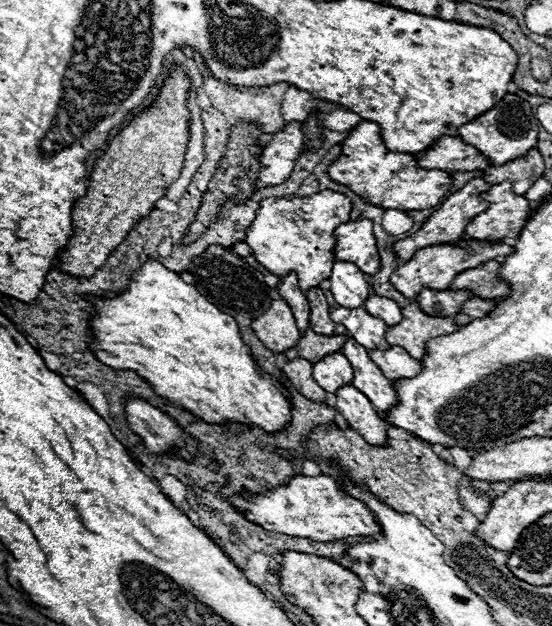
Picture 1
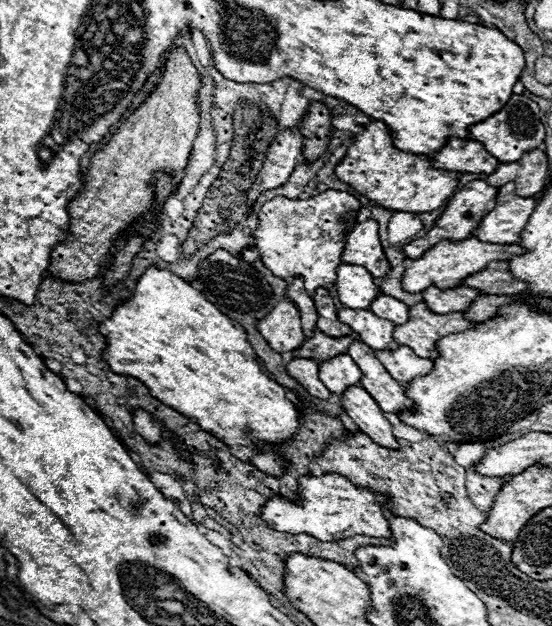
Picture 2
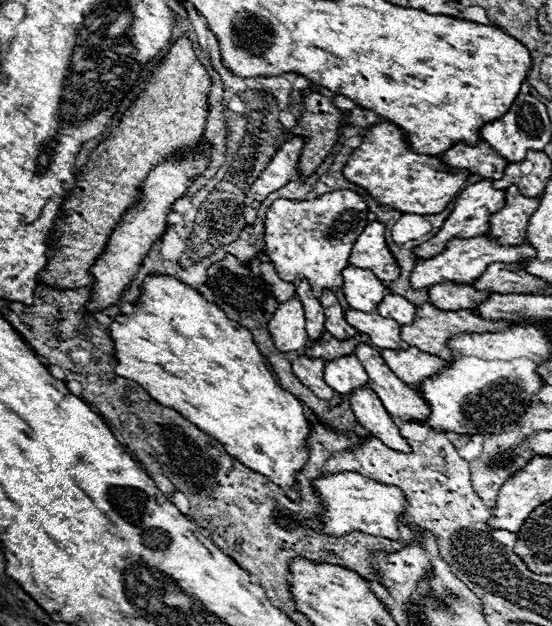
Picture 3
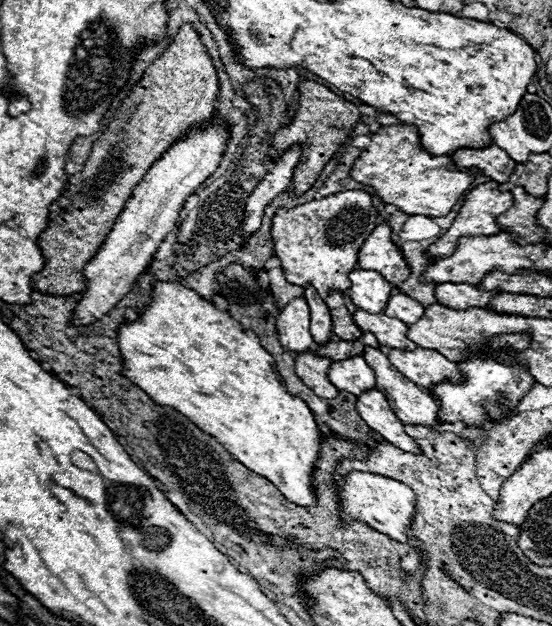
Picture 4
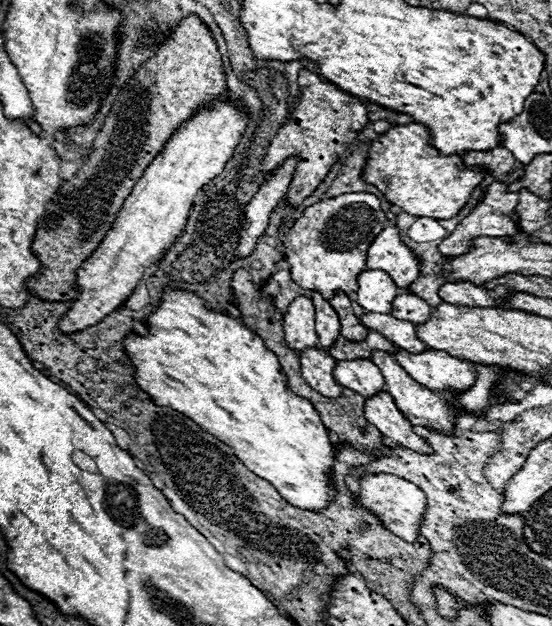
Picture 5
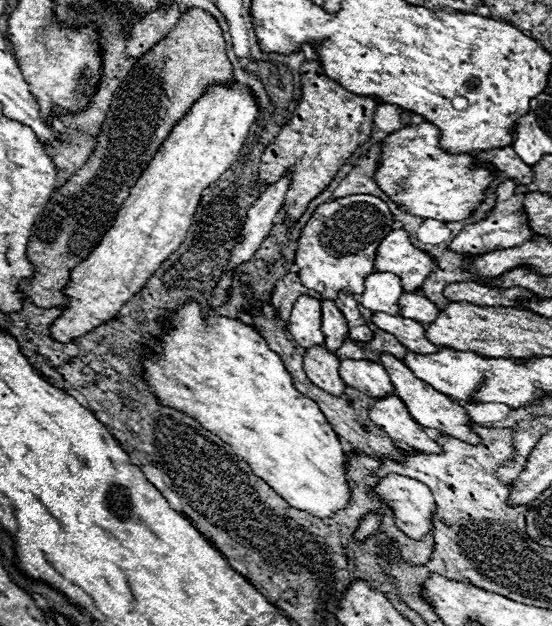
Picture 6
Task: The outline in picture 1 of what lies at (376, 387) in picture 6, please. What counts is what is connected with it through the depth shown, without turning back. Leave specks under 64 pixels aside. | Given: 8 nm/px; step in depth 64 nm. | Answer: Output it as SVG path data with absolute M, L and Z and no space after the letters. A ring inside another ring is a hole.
M328 354L320 362L312 364L314 380L326 392L336 392L340 386L352 382L352 366L344 354Z

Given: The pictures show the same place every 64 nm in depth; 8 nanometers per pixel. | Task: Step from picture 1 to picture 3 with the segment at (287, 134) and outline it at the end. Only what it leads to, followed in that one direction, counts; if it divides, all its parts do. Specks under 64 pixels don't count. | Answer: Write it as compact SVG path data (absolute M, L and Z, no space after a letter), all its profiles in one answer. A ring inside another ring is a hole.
M296 136L286 138L278 146L274 156L270 158L270 162L264 168L264 172L260 174L260 178L250 186L250 190L246 194L246 202L244 202L244 218L248 224L254 224L256 212L258 212L258 206L262 204L262 200L270 192L278 190L280 186L284 186L286 182L290 182L296 176L302 144L304 144L302 138L296 138Z

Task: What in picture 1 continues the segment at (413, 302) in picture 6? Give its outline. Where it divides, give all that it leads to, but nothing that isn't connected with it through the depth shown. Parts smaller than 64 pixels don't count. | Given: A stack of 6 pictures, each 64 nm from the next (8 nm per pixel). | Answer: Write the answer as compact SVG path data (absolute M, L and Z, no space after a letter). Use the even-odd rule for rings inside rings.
M370 294L368 300L364 302L364 310L368 314L372 314L374 318L380 318L384 320L388 326L400 322L402 318L402 312L400 312L400 306L390 300L390 298L382 298L382 296L376 296L376 294Z

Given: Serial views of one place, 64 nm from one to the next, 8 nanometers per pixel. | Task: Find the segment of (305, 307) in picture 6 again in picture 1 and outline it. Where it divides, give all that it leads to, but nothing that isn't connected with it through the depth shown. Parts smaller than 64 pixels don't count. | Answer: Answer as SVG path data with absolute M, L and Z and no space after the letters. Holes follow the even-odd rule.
M284 300L272 302L272 306L252 322L252 330L256 338L260 338L260 342L264 342L264 346L276 354L296 346L300 340L292 310Z

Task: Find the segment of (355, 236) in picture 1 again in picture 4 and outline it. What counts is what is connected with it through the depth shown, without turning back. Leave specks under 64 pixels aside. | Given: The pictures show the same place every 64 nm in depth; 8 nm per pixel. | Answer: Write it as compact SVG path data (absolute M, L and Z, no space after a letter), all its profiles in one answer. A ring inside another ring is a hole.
M380 224L368 238L364 240L364 246L358 250L358 268L368 268L384 274L388 282L400 284L408 278L408 266L398 252L398 248L390 240L390 226Z

